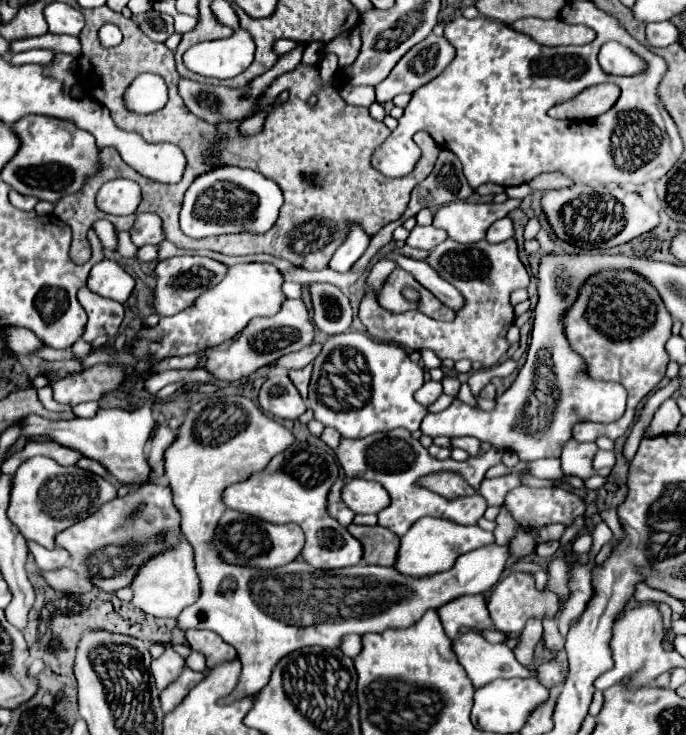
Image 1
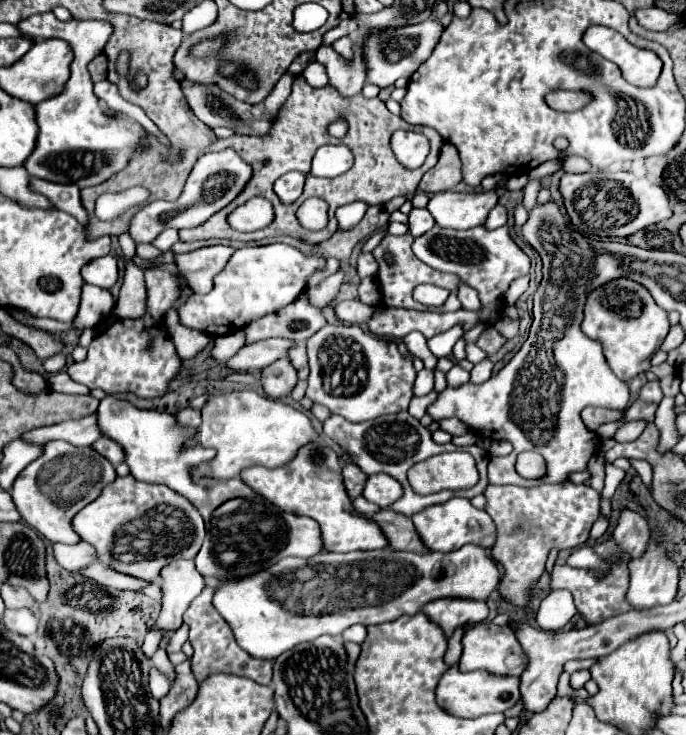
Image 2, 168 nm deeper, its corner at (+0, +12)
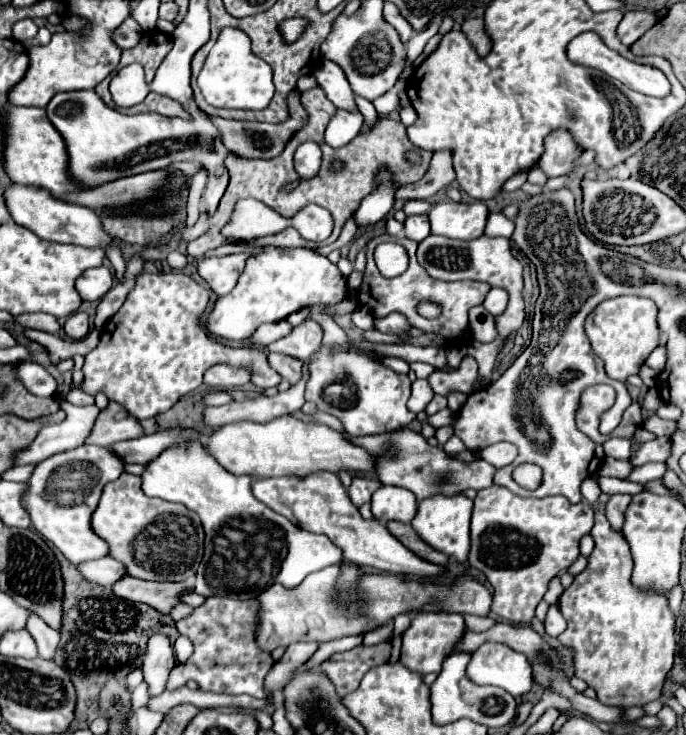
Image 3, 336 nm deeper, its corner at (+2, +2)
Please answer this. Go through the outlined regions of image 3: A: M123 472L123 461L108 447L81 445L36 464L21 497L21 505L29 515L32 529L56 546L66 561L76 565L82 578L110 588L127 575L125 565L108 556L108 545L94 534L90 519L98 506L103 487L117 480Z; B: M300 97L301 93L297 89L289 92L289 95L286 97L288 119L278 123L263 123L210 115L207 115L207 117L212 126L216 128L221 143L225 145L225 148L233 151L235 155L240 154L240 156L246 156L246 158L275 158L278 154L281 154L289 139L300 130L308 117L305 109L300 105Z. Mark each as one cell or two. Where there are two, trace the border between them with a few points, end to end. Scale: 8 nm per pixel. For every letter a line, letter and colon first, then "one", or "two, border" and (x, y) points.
A: two, border (107, 555), (81, 561), (76, 565)
B: one

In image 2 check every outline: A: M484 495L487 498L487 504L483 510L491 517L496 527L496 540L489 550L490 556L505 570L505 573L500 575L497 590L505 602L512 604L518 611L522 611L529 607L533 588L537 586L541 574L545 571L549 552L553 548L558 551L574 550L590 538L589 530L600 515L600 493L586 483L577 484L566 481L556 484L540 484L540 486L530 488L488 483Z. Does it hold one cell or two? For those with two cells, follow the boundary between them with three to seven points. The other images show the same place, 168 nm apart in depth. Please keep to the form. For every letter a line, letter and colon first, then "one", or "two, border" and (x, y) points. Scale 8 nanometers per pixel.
A: one

